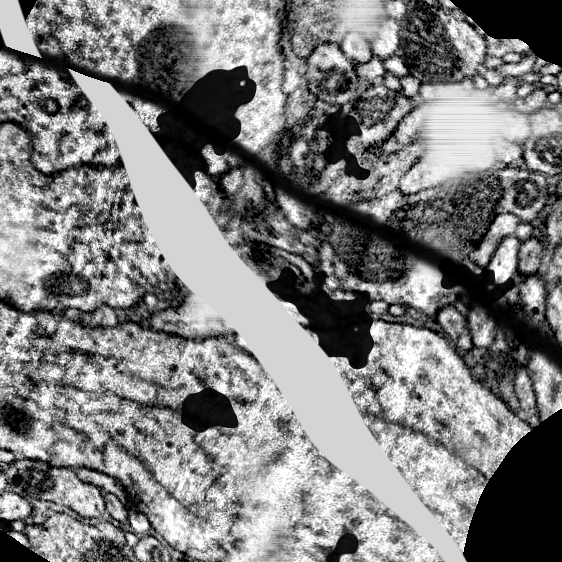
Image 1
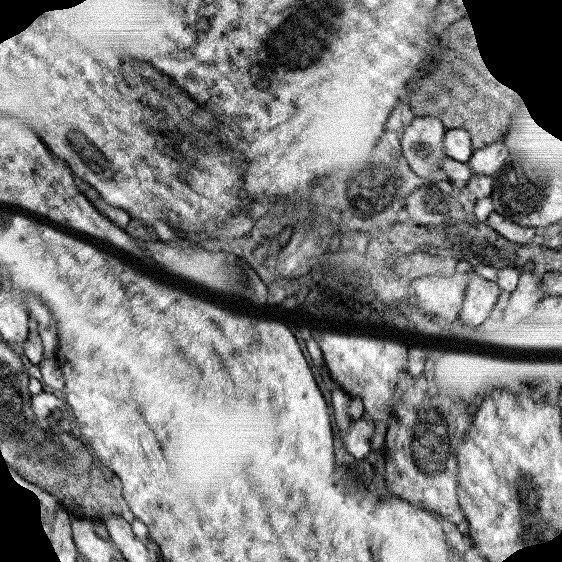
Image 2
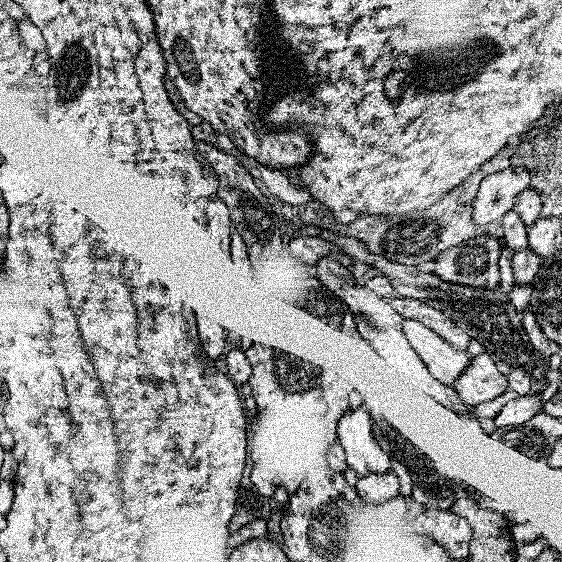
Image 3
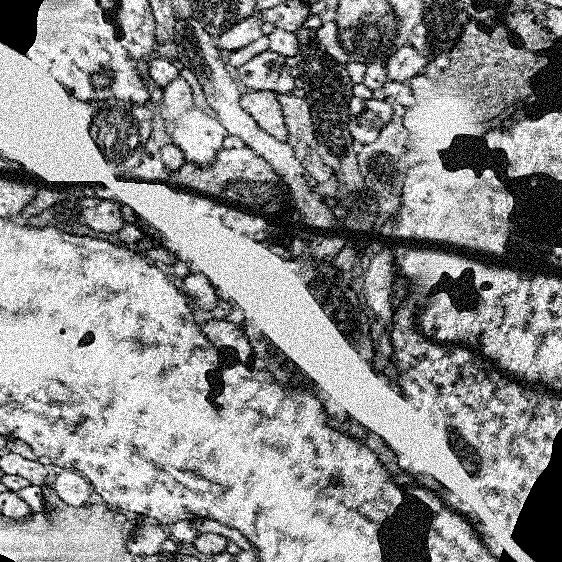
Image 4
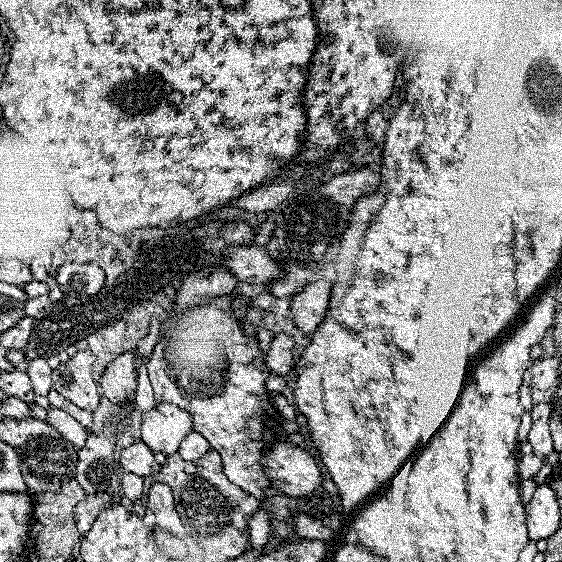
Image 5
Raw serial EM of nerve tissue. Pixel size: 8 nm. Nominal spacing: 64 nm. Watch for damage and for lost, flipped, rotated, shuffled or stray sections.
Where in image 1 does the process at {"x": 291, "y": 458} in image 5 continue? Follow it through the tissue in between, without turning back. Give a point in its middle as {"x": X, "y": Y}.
{"x": 483, "y": 326}

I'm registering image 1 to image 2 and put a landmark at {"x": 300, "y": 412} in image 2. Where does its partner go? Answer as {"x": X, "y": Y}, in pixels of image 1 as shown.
{"x": 418, "y": 359}

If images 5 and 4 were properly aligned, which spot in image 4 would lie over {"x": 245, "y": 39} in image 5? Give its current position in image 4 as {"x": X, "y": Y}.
{"x": 541, "y": 314}

